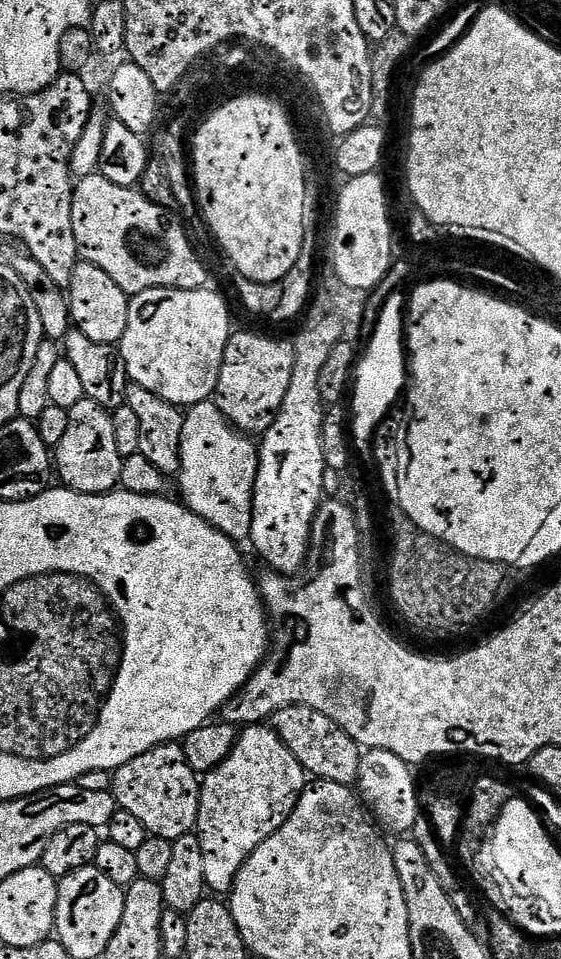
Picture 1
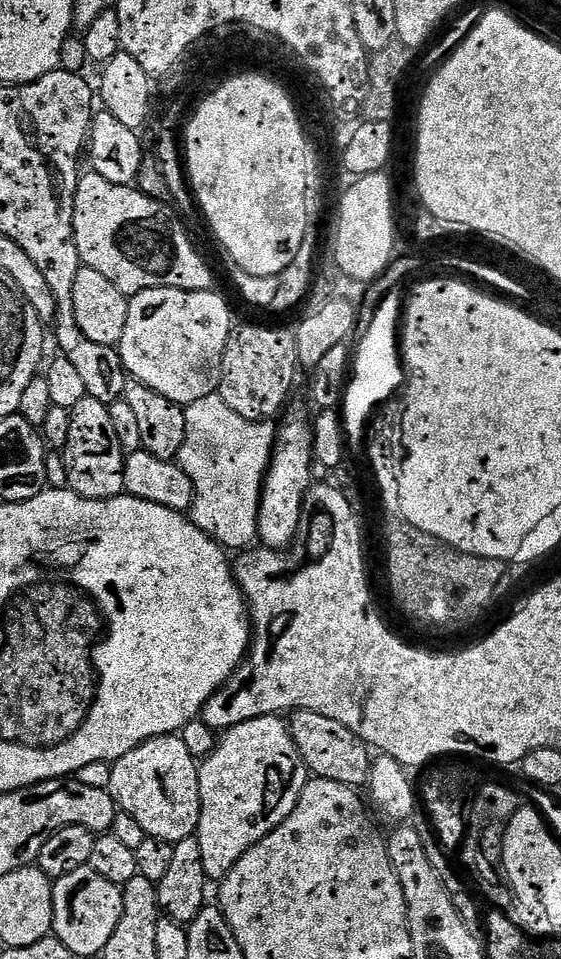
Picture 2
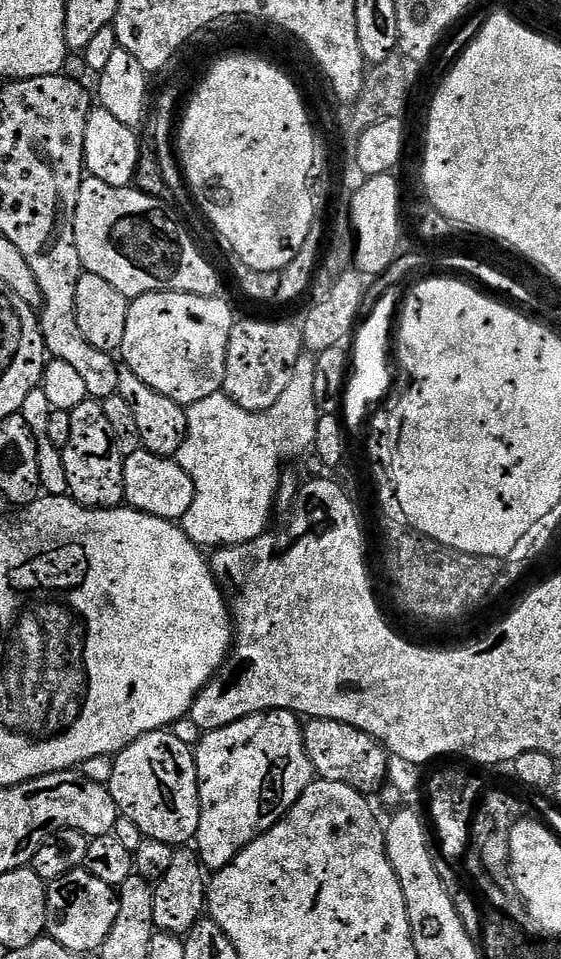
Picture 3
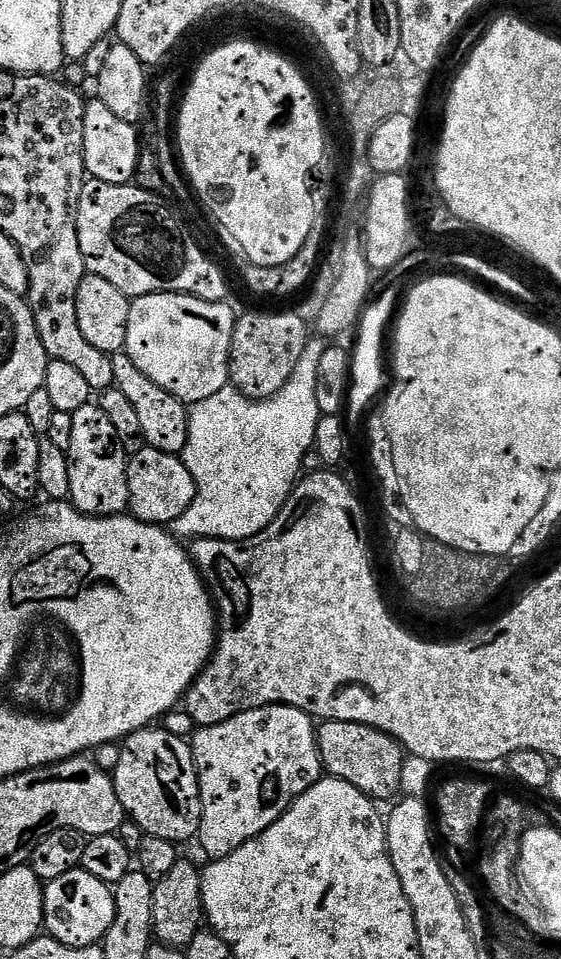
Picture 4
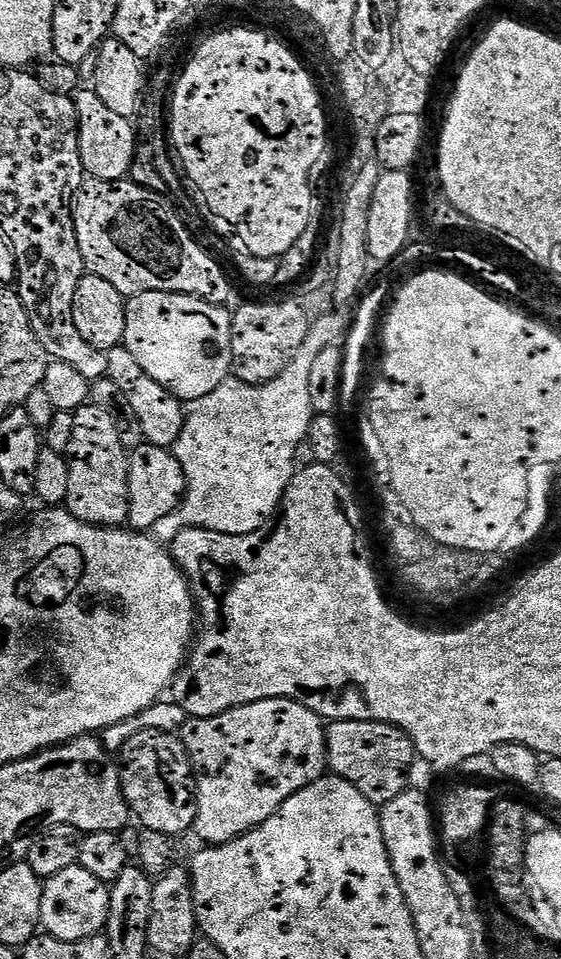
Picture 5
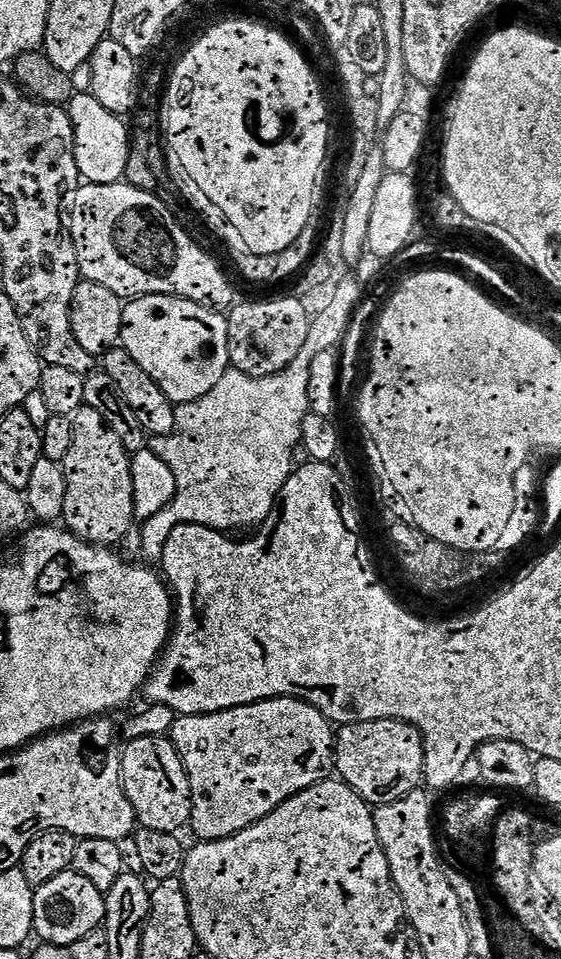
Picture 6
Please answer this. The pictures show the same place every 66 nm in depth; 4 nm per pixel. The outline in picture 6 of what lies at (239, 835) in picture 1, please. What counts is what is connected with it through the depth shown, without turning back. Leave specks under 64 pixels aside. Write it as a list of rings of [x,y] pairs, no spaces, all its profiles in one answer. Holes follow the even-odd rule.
[[[275,696],[272,700],[259,700],[253,704],[243,704],[237,708],[222,710],[221,712],[206,712],[190,714],[189,716],[177,715],[170,731],[170,739],[180,749],[180,757],[184,763],[184,769],[188,775],[188,781],[192,787],[192,819],[190,828],[197,832],[201,841],[221,840],[226,836],[233,836],[242,830],[256,824],[262,818],[269,816],[282,802],[286,802],[291,796],[298,795],[302,790],[319,784],[333,775],[336,766],[336,732],[333,721],[329,720],[320,709],[308,703],[307,699],[296,696]]]

